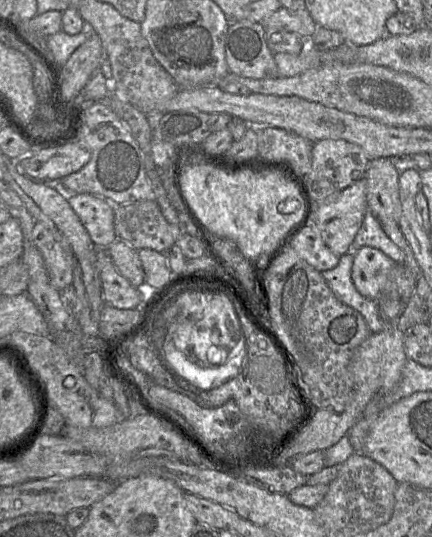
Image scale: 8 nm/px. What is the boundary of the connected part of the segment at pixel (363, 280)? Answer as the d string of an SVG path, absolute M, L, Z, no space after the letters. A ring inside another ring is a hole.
M365 246L354 254L351 272L356 289L365 297L377 300L392 283L396 264L381 250Z

